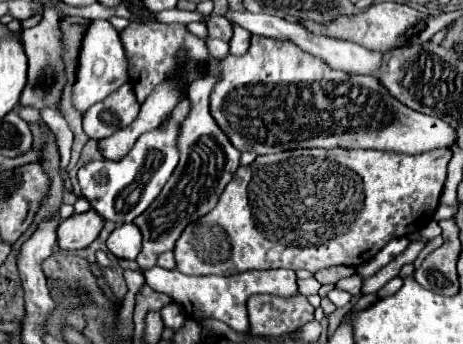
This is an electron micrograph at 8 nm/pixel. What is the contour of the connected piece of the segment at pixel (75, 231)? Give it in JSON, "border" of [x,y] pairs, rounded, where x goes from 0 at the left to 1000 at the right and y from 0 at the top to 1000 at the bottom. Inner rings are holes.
{"border":[[[190,610],[181,622],[156,622],[125,657],[125,715],[134,727],[186,721],[216,680],[220,657],[225,634],[216,634],[203,610]]]}

